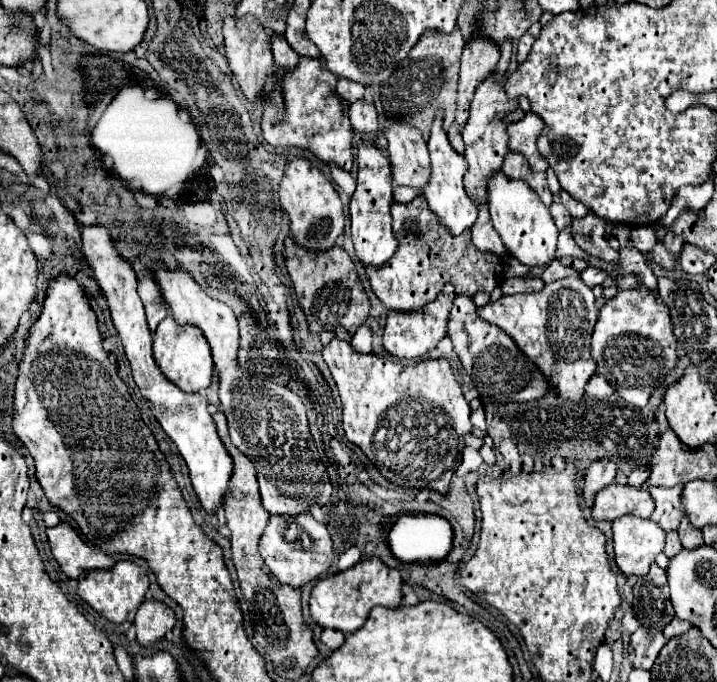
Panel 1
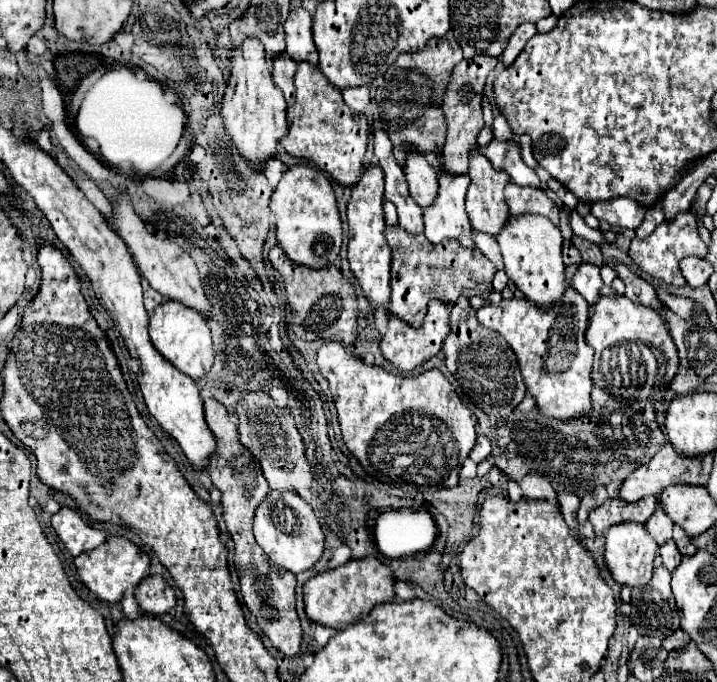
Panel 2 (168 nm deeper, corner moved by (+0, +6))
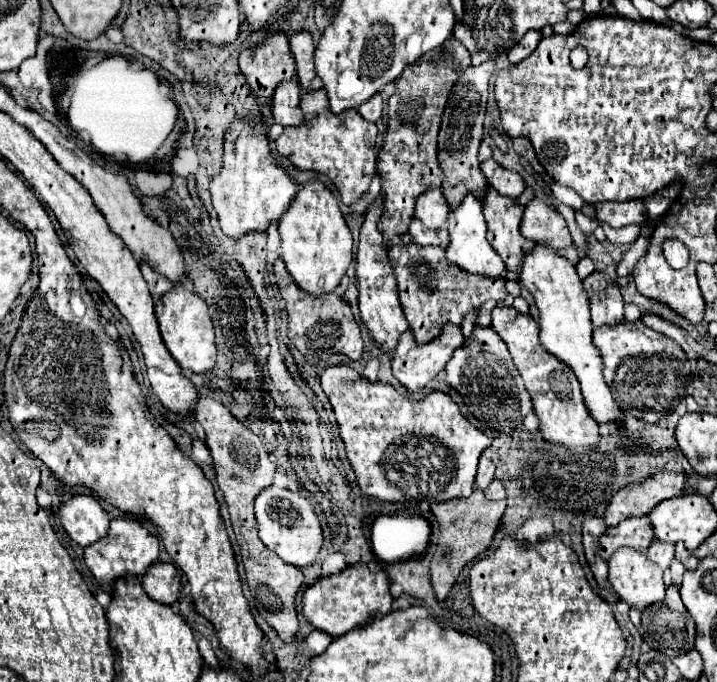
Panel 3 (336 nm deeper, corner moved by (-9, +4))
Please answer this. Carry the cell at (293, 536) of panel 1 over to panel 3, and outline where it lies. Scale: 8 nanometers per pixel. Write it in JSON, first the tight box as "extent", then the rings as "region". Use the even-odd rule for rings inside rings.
{"extent":[255,486,323,568],"region":[[[271,486],[255,498],[255,516],[259,526],[259,538],[261,542],[273,550],[283,562],[293,564],[297,568],[305,568],[315,562],[317,554],[323,546],[323,530],[319,524],[319,518],[311,506],[311,502],[291,490],[283,490],[277,486]]]}

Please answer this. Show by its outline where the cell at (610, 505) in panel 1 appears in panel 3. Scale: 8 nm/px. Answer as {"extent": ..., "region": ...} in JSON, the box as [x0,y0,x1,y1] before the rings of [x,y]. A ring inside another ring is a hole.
{"extent":[599,516,655,560],"region":[[[649,516],[623,520],[619,526],[609,526],[603,532],[603,536],[599,538],[601,556],[605,560],[609,560],[611,554],[621,546],[631,546],[635,550],[645,550],[645,548],[649,548],[653,538],[655,538],[655,534],[651,534]]]}

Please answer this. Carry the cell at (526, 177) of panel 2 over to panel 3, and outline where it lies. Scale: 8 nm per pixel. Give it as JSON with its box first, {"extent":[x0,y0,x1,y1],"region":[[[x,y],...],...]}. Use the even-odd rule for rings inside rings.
{"extent":[481,158,525,198],"region":[[[489,158],[481,164],[483,174],[487,176],[489,184],[499,190],[503,196],[511,196],[511,198],[519,198],[521,192],[525,190],[525,178],[515,172],[515,170],[507,170],[503,168],[497,160]]]}

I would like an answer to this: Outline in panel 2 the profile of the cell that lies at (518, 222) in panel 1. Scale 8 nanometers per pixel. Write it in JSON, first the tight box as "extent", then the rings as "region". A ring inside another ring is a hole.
{"extent":[498,216,568,312],"region":[[[518,216],[518,218],[510,218],[510,224],[506,224],[506,228],[498,234],[498,244],[502,248],[506,276],[516,284],[516,288],[530,302],[534,302],[544,312],[548,312],[556,302],[560,302],[560,298],[568,290],[568,282],[566,282],[566,274],[564,274],[566,266],[562,262],[562,234],[560,234],[558,228],[554,228],[554,224],[550,224],[550,220],[546,220],[544,216]]]}

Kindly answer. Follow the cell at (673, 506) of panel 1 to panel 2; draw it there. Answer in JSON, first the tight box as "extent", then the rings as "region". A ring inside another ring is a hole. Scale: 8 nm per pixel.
{"extent":[646,508,674,546],"region":[[[656,508],[654,516],[650,516],[650,520],[646,522],[646,530],[656,540],[658,546],[662,546],[664,542],[668,542],[672,538],[672,526],[674,524],[670,524],[670,520],[666,520],[666,516],[662,516],[662,508]]]}

